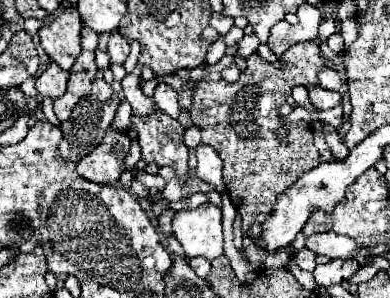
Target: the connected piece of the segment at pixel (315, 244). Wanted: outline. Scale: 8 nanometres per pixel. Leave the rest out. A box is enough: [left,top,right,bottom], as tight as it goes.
[307,233,369,265]

